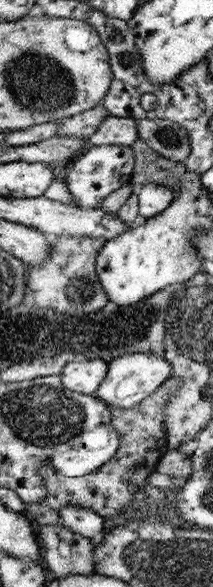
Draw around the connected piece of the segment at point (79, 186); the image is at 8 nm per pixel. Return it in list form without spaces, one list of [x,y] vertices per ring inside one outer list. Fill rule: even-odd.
[[[93,146],[86,153],[80,155],[76,159],[76,163],[71,166],[71,174],[67,181],[68,186],[70,186],[72,194],[76,196],[78,205],[100,208],[114,192],[133,183],[137,163],[137,155],[132,146]]]

